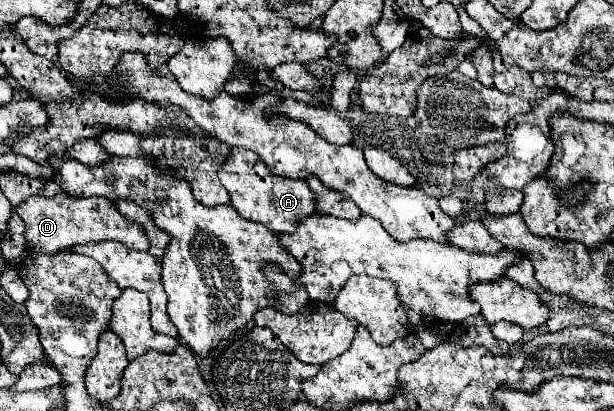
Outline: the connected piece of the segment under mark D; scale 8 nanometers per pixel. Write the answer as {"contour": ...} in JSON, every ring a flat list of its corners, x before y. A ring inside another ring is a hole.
{"contour":[[32,195,24,203,16,207,16,213,26,223,26,245,32,253,38,255,54,255,56,251,68,249,76,243,88,241,120,241,126,247,134,247,138,251,148,251,150,243,146,231,136,223,126,219,118,209,116,203,104,197,70,197,70,195,56,195,54,199]]}

